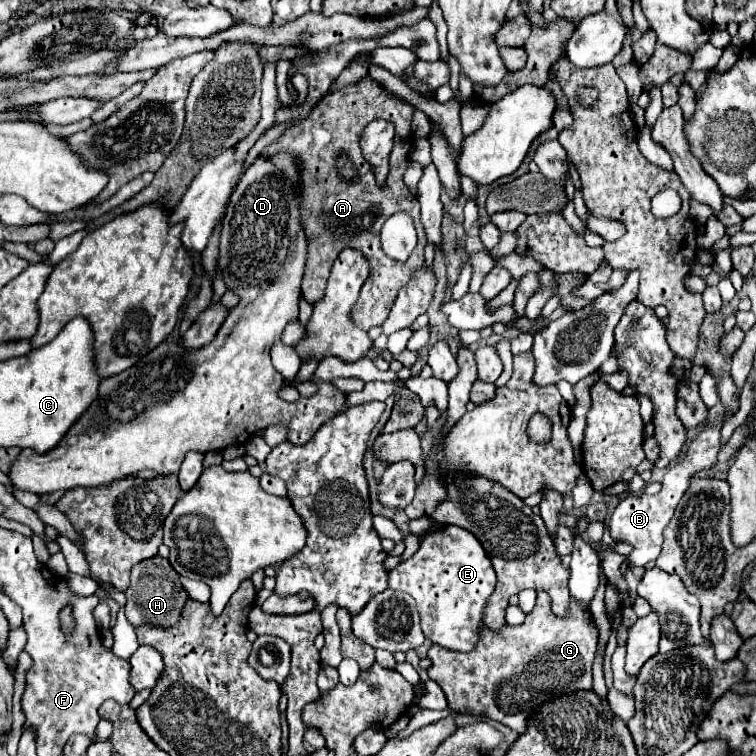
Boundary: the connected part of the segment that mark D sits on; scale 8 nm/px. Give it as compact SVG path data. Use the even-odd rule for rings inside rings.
M291 152L259 156L247 168L231 196L219 236L219 270L227 290L239 296L239 304L229 310L215 340L197 352L183 352L179 342L163 342L135 366L105 378L99 398L89 406L89 412L73 424L69 436L65 436L57 448L45 454L37 454L31 448L21 452L9 474L17 488L33 494L51 494L75 486L103 486L145 468L159 474L177 474L187 452L207 454L209 450L239 446L259 430L281 422L289 426L289 442L305 444L329 418L347 410L347 394L329 380L313 380L317 392L309 398L301 396L297 402L281 400L279 390L285 386L285 378L271 364L271 348L281 340L287 324L299 318L299 302L303 298L301 280L309 240L301 222L301 184L301 164Z

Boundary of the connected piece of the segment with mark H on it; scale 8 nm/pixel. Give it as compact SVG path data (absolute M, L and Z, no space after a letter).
M159 554L133 566L131 586L127 588L125 596L127 596L125 616L135 628L139 628L139 626L169 628L169 626L179 624L179 620L183 616L183 608L189 600L189 594L185 592L183 584L179 582L179 574L171 566L169 558L163 558Z

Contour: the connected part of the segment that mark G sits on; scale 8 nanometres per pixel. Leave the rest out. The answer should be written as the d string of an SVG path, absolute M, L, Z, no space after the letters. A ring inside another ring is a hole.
M537 592L537 606L527 614L521 626L505 626L501 632L485 628L481 644L473 652L449 652L437 644L429 648L429 678L441 684L449 708L459 714L489 716L523 734L533 710L563 692L579 692L593 688L591 666L597 650L597 630L591 620L571 604L567 620L559 620L551 612L547 592Z

